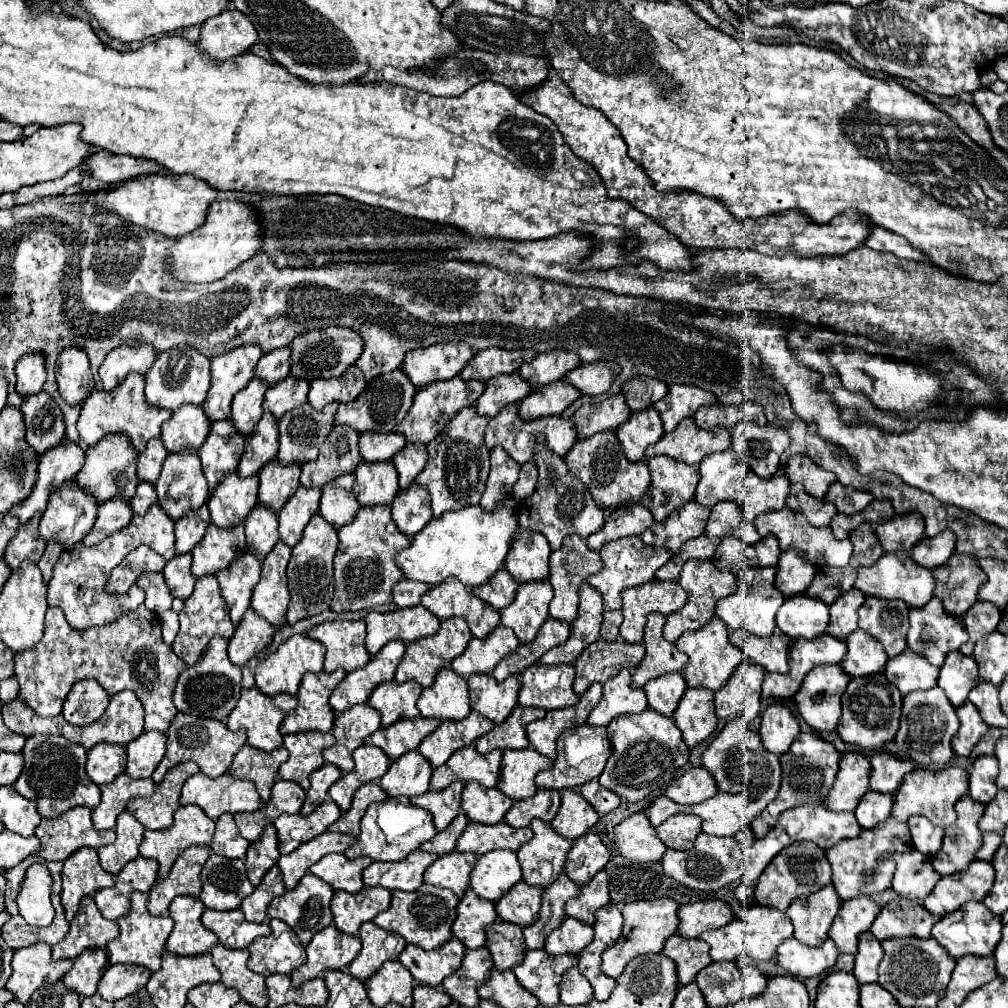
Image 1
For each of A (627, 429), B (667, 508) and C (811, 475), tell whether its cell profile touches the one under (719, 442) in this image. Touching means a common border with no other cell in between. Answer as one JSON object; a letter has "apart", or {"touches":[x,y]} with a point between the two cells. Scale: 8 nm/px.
{"A":{"touches":[649,445]},"B":{"touches":[673,458]},"C":"apart"}

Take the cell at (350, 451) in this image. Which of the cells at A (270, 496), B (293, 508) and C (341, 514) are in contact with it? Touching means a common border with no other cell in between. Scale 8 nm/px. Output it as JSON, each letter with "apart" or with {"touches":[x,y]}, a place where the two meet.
{"A":{"touches":[299,475]},"B":{"touches":[310,486]},"C":{"touches":[337,478]}}

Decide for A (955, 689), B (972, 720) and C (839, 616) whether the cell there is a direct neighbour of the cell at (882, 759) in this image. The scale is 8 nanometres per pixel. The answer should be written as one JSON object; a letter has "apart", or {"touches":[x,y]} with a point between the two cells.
{"A":"apart","B":"apart","C":"apart"}

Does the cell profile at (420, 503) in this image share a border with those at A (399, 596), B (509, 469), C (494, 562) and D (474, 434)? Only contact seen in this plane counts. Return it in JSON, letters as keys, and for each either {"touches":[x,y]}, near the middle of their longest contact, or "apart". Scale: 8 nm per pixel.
{"A":"apart","B":"apart","C":{"touches":[421,529]},"D":{"touches":[429,496]}}

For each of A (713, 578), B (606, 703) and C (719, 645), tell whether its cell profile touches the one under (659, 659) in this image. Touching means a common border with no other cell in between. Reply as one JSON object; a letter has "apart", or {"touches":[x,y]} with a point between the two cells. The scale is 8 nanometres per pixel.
{"A":{"touches":[663,635]},"B":{"touches":[631,683]},"C":{"touches":[682,653]}}

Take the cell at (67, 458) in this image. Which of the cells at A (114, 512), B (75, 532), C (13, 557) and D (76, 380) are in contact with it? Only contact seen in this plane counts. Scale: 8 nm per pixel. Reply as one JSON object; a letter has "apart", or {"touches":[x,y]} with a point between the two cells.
{"A":"apart","B":{"touches":[55,491]},"C":{"touches":[30,518]},"D":"apart"}

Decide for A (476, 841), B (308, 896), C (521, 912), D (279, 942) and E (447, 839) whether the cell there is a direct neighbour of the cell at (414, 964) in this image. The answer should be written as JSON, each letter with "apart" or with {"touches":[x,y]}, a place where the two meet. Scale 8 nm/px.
{"A":"apart","B":"apart","C":"apart","D":"apart","E":"apart"}

